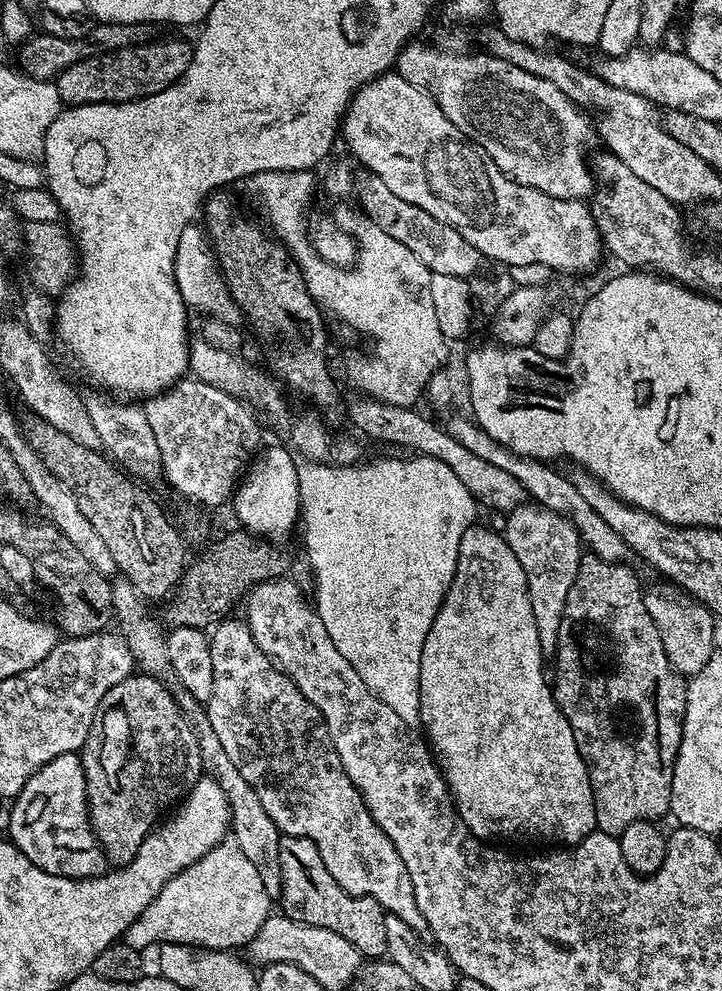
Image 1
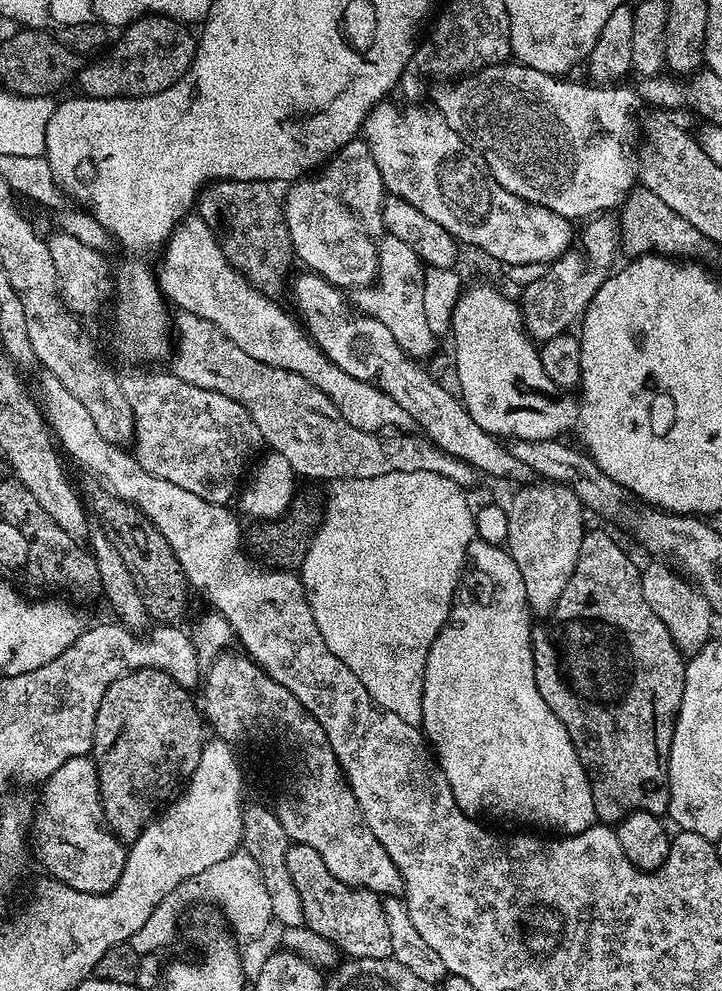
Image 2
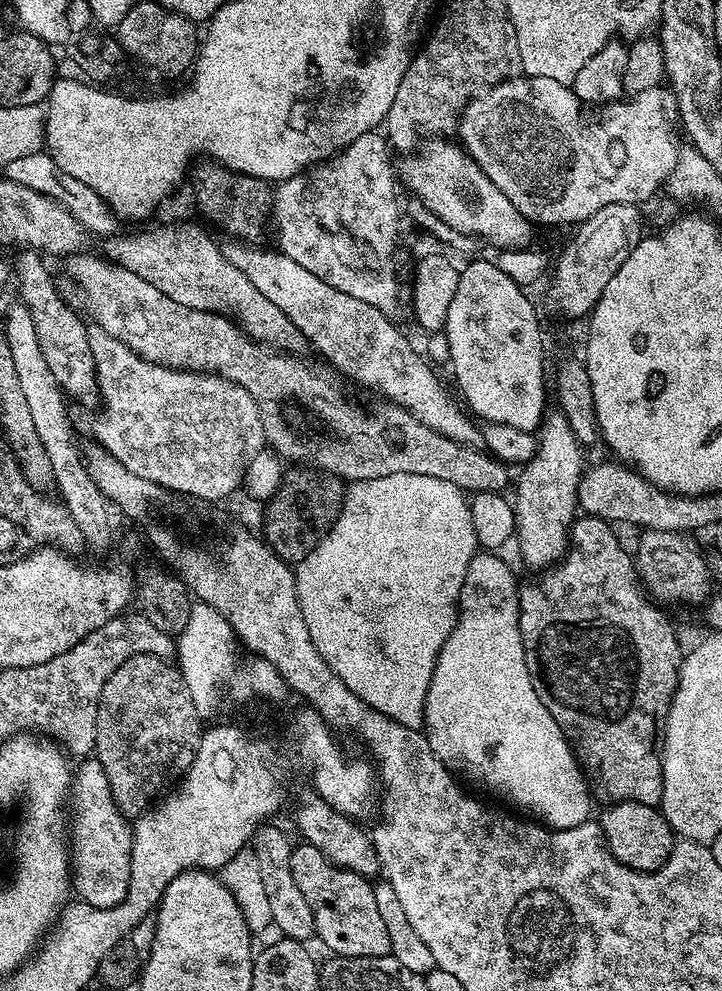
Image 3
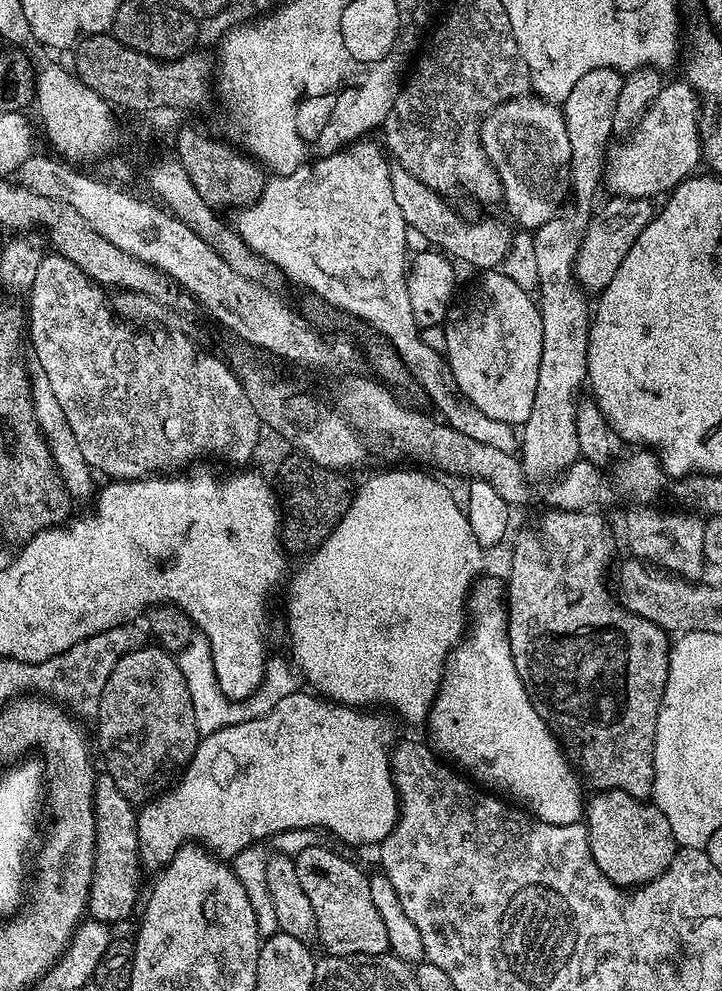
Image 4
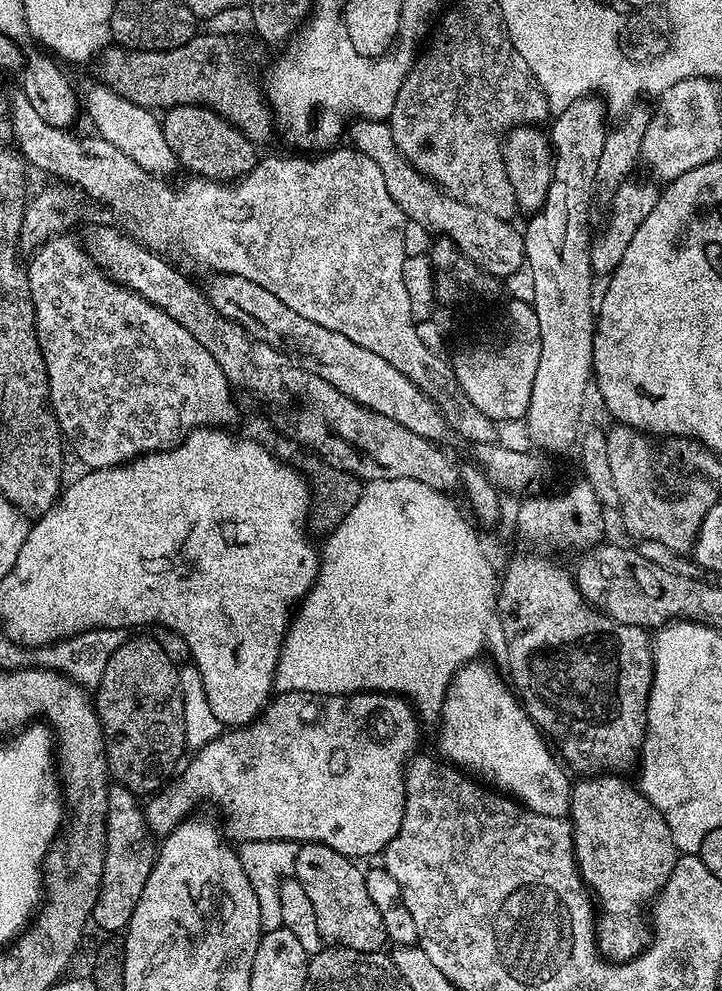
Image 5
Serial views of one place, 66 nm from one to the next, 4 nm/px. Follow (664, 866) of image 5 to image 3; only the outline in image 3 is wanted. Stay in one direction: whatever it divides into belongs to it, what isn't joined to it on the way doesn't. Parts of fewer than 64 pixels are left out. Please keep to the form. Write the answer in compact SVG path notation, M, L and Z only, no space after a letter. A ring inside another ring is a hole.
M624 800L620 804L610 804L598 816L604 843L612 857L635 872L656 872L668 860L674 843L674 833L659 807L651 808L642 802Z

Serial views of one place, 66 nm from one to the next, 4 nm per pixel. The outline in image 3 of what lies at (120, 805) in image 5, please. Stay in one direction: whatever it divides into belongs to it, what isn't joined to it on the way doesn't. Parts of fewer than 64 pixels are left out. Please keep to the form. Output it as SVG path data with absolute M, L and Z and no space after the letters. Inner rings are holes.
M84 758L79 761L72 777L70 808L76 811L76 817L70 820L70 863L75 895L95 908L118 906L118 902L126 898L130 886L133 825L129 817L118 810L100 760Z

